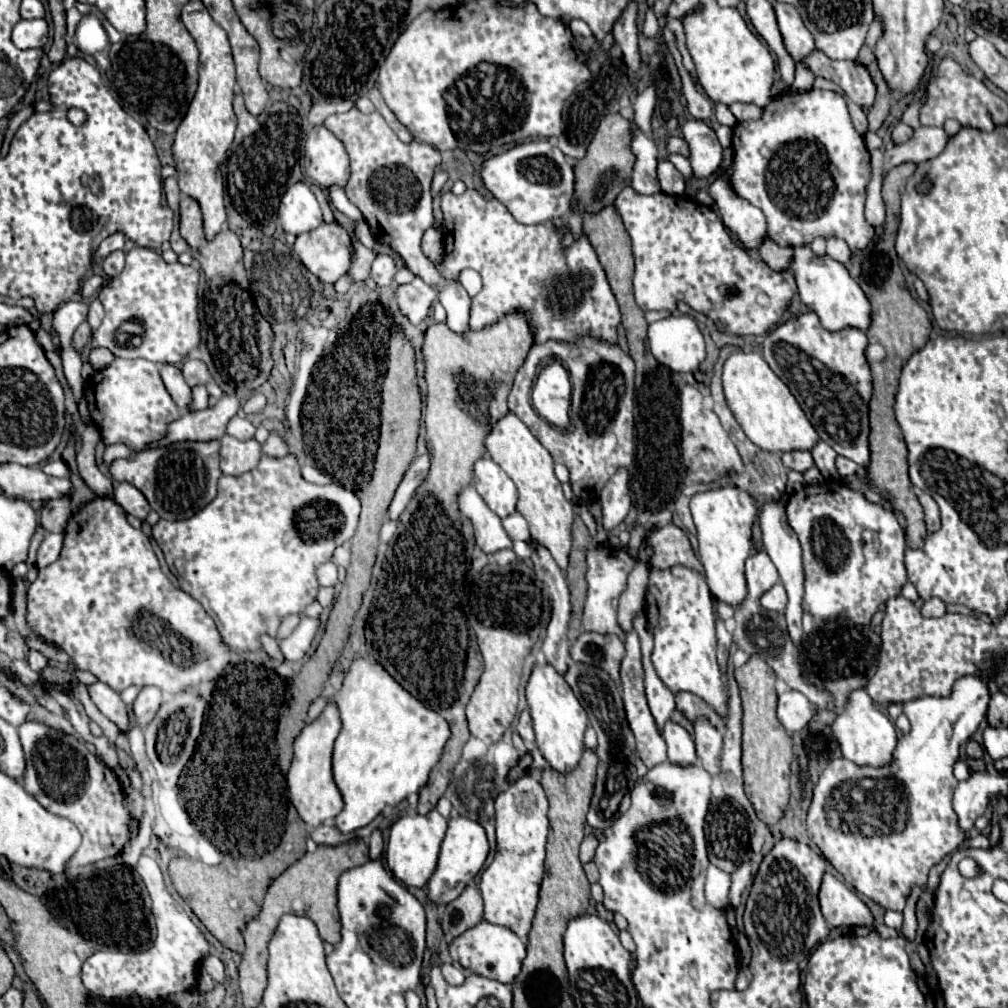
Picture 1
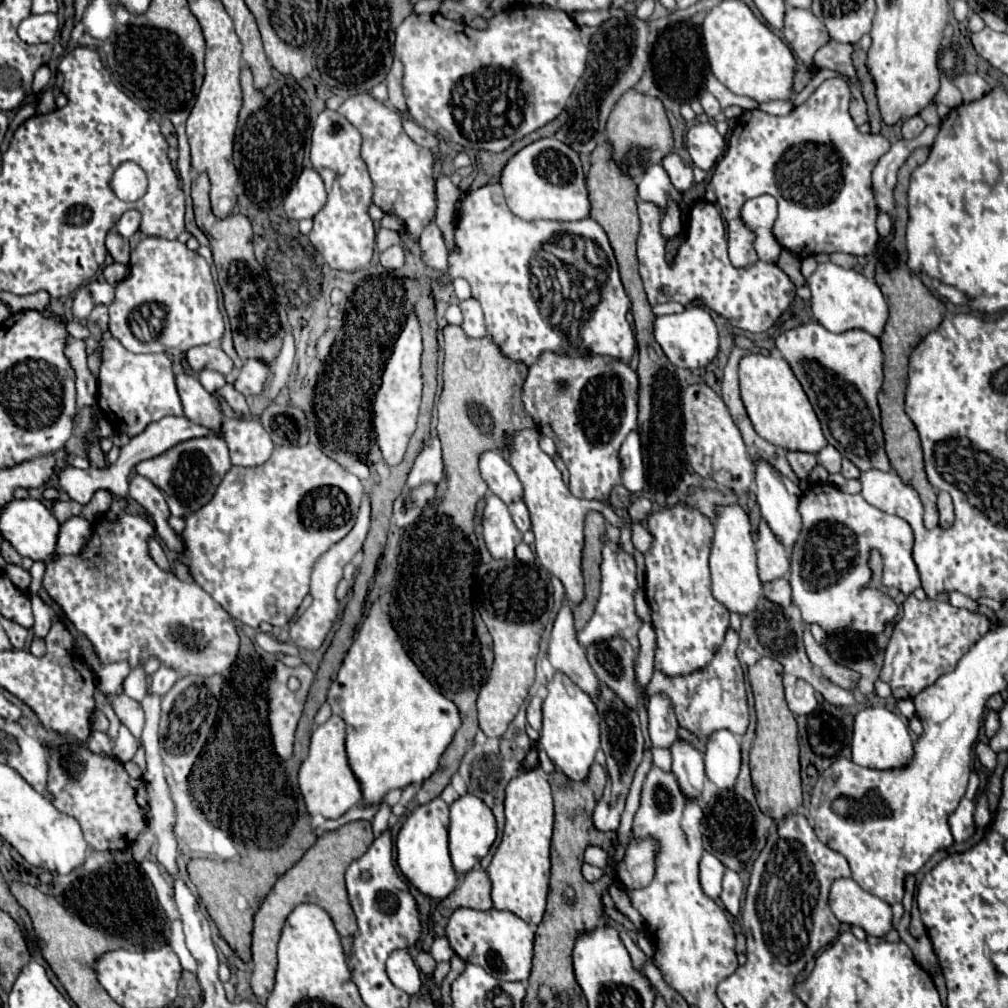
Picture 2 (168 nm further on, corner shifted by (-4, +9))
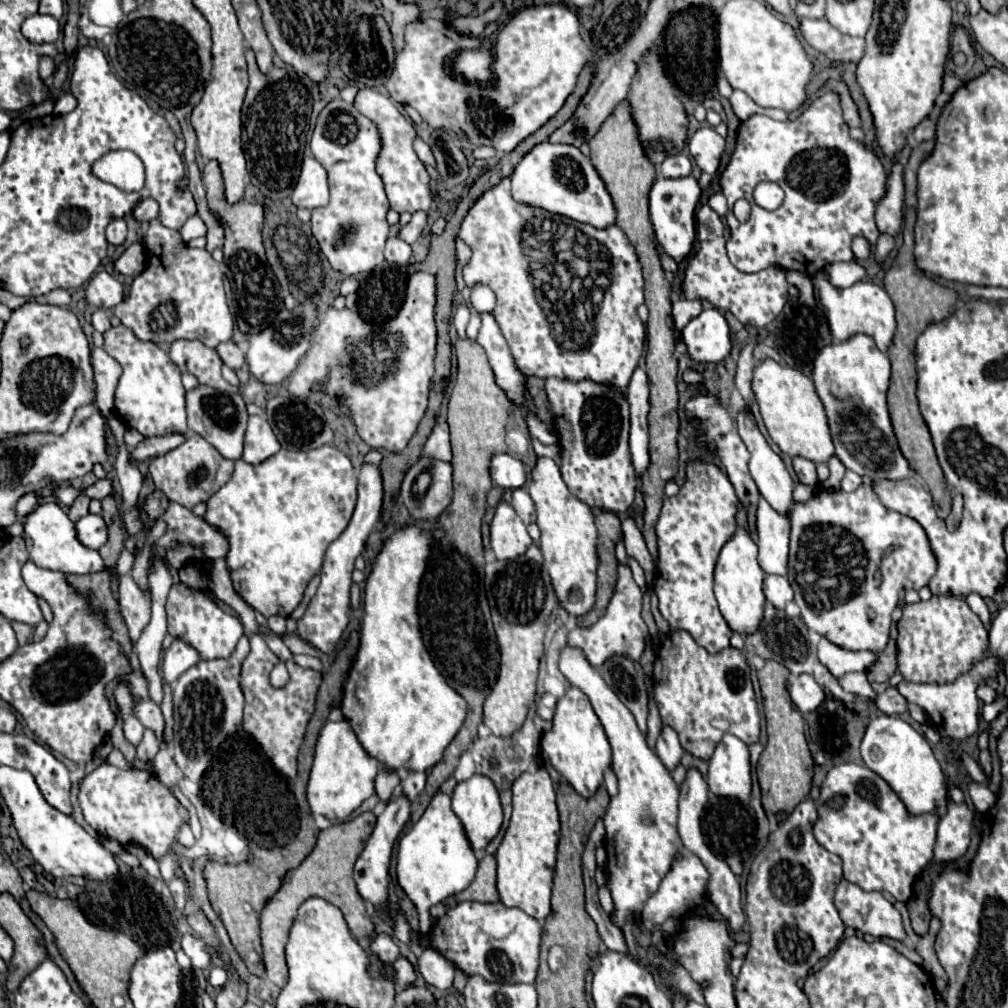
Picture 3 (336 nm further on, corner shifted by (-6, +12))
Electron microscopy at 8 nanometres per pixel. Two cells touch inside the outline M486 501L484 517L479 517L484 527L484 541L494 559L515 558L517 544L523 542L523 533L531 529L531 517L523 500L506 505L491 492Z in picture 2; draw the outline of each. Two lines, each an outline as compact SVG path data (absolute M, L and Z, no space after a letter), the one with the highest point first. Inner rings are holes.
M491 492L483 497L486 501L484 517L479 517L484 527L484 541L494 559L515 558L517 544L523 542L523 533L516 527L509 509L497 495Z
M523 500L510 503L507 507L519 531L524 533L531 529L531 517Z

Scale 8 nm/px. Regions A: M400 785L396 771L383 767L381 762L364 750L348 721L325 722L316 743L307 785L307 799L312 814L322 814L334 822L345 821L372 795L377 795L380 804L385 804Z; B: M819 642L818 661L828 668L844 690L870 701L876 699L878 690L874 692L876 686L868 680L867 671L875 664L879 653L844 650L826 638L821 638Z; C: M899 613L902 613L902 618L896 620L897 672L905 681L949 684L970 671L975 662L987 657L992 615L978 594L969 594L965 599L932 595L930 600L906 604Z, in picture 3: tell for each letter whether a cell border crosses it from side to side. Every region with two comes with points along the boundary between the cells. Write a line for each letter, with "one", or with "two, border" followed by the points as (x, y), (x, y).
A: two, border (382, 766), (374, 779), (375, 794)
B: two, border (866, 673), (863, 671), (853, 671), (841, 675), (837, 679)
C: two, border (965, 598), (967, 605), (988, 629)

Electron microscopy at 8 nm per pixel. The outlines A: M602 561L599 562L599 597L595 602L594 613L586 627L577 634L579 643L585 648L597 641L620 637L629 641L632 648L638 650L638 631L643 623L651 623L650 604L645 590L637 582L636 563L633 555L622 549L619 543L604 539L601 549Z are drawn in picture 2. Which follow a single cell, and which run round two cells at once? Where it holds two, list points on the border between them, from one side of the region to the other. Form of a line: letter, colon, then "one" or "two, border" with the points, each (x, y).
A: two, border (638, 587), (633, 595), (634, 612), (643, 622)

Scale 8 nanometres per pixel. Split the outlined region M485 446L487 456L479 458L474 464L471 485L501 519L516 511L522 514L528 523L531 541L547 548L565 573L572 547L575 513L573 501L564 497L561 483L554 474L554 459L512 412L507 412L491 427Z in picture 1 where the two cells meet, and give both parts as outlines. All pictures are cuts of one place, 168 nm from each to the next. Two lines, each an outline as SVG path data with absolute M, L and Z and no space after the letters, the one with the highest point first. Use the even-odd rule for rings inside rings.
M507 412L504 418L498 419L494 427L491 427L490 434L485 439L487 456L492 457L492 460L506 472L518 491L517 512L524 516L528 523L531 541L537 542L538 545L547 548L550 555L556 561L557 566L563 573L567 571L569 563L569 554L572 547L572 528L574 522L574 503L566 499L562 493L561 483L554 474L555 462L548 450L540 444L538 438L528 430L528 427L521 422L515 414Z
M485 456L476 461L471 485L501 519L517 511L517 488L492 457Z

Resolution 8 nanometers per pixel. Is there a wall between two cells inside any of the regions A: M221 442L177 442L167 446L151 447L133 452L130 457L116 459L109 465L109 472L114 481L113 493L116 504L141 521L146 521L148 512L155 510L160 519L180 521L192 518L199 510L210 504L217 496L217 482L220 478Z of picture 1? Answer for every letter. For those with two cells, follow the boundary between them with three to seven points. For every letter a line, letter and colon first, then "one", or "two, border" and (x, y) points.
A: two, border (114, 483), (117, 481), (128, 481), (131, 483), (145, 497), (152, 509)

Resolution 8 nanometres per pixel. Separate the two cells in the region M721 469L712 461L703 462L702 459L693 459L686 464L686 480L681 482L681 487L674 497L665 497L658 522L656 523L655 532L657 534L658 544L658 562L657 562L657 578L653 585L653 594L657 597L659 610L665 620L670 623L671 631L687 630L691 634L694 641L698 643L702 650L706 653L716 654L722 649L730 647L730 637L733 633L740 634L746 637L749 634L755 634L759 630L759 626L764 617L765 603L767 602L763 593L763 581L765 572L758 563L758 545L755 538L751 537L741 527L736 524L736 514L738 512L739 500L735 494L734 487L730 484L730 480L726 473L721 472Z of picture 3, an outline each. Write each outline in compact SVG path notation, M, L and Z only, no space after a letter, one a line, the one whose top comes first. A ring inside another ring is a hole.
M693 459L687 462L686 480L681 482L678 494L674 497L665 497L655 527L659 553L653 594L658 599L660 613L670 623L671 631L687 630L702 650L711 654L730 647L730 637L733 636L732 630L729 630L728 624L718 609L713 582L718 555L726 542L732 539L738 527L736 514L739 500L726 473L720 470L712 461L703 462L702 459Z
M737 527L732 539L726 542L720 551L715 564L713 591L718 609L728 624L729 630L744 637L755 634L759 630L767 602L763 593L765 572L762 571L757 558L758 545L755 538L741 527Z

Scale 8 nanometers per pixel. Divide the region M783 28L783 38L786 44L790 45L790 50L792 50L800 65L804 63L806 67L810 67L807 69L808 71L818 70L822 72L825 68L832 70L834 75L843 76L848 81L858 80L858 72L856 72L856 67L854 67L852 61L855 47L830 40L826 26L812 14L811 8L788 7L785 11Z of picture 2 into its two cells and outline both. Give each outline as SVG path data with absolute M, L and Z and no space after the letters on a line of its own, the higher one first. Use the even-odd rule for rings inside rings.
M788 7L784 17L783 38L798 63L816 71L814 57L816 51L830 40L826 26L812 14L811 8Z
M828 40L826 45L816 51L814 61L816 70L822 72L823 69L832 70L834 75L843 76L849 80L858 80L858 72L854 67L852 55L855 47L850 44L837 43Z

